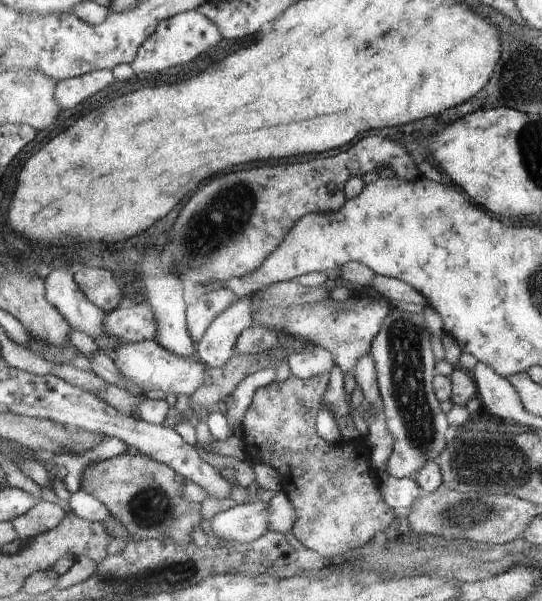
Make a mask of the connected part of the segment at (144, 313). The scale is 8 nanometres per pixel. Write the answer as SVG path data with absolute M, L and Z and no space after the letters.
M125 298L120 307L106 315L108 334L121 342L155 342L159 326L151 304Z

